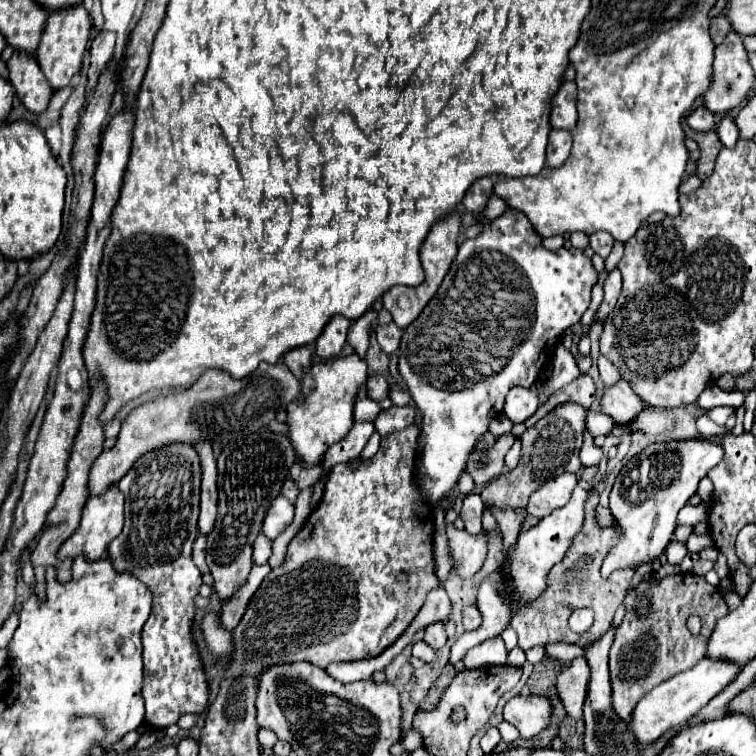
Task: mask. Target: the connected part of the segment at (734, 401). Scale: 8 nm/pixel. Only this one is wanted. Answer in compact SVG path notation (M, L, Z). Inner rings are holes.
M715 384L707 386L698 397L697 403L702 409L712 409L717 406L739 408L744 403L745 396L741 391L726 392Z

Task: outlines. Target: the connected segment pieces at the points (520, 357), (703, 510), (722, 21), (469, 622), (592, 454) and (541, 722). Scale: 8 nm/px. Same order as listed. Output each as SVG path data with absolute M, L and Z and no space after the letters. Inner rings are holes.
M507 208L475 238L459 246L459 254L441 286L417 320L403 330L399 346L399 372L421 414L419 446L423 446L423 450L417 464L417 480L433 508L437 508L441 496L447 496L457 486L477 438L487 432L489 420L501 414L507 392L513 386L531 388L537 382L561 334L573 322L579 322L589 308L595 282L597 272L583 250L547 250L541 238L529 230L525 216L513 208Z
M701 502L699 506L687 504L679 512L679 524L699 524L699 522L707 522L707 518L709 518L709 504L707 502Z
M725 16L711 18L711 38L713 38L713 44L715 46L719 46L725 40L727 30L729 30L729 22L727 22Z
M475 604L465 606L463 608L463 626L465 626L465 630L475 630L479 624L481 624L481 614L479 614L477 606Z
M587 428L583 430L583 436L585 438L583 438L583 446L581 446L581 462L583 462L583 466L597 466L603 452L593 442L593 434Z
M515 696L505 704L503 720L513 724L523 738L537 736L549 724L551 704L541 696Z

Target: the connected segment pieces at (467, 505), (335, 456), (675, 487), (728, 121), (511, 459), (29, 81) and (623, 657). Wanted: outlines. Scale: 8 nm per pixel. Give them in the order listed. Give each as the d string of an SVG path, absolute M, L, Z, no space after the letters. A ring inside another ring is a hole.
M469 494L463 500L463 508L461 508L459 518L465 522L465 530L471 530L471 534L477 534L481 530L483 510L485 510L485 506L483 506L479 494Z
M353 422L349 434L337 442L337 446L331 446L323 458L323 474L329 472L335 464L349 462L353 458L359 458L361 450L365 448L369 436L373 434L373 422Z
M687 440L651 444L639 456L631 458L619 476L615 478L609 510L619 528L617 544L607 552L601 574L609 576L617 568L639 568L651 560L657 560L673 538L677 528L677 512L697 492L697 484L707 472L721 462L721 444L713 440Z
M725 116L725 118L717 124L717 130L715 130L715 132L717 132L721 144L727 146L727 148L733 148L735 142L737 142L737 138L739 138L737 124L735 124L735 120L733 120L731 116Z
M517 438L515 440L515 444L513 444L513 448L507 452L507 456L505 456L505 466L509 468L509 470L513 470L513 466L517 466L517 462L519 462L519 450L521 450L521 440Z
M15 50L7 62L7 68L9 82L17 90L23 106L33 114L45 112L53 90L43 72L37 68L37 60L31 54L21 54Z
M671 574L651 584L649 578L641 580L635 588L635 602L633 608L627 610L621 626L617 628L611 652L609 652L609 672L611 672L611 706L613 712L623 720L629 722L629 714L633 706L655 686L665 682L667 678L689 670L705 656L705 642L713 632L717 618L729 612L721 592L707 584L703 576L695 574ZM645 598L647 612L639 612L639 604ZM697 614L701 618L701 632L691 634L687 630L687 618ZM651 638L655 640L655 650L651 650Z

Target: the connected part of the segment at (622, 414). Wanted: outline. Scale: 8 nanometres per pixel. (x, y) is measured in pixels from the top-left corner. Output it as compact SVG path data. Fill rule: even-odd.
M619 380L613 386L605 386L601 398L601 412L611 416L615 424L629 424L645 408L643 398L639 398L627 380Z

